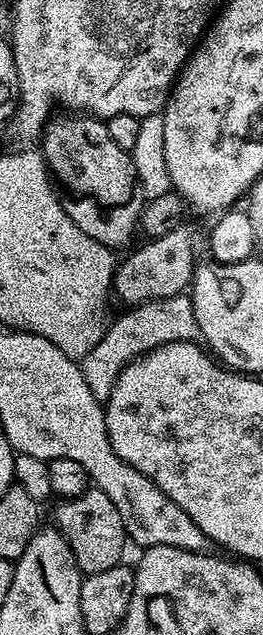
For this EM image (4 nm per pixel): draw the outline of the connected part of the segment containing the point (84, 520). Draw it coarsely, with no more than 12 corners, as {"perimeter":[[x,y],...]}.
{"perimeter":[[96,487],[61,501],[53,523],[84,574],[128,548],[120,510]]}

